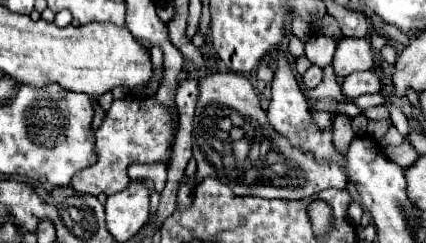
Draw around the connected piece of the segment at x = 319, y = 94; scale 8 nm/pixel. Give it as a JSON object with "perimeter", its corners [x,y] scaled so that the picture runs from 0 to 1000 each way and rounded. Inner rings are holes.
{"perimeter":[[[779,263],[768,272],[761,288],[761,317],[756,337],[739,366],[721,366],[711,342],[702,337],[702,358],[718,403],[761,416],[761,444],[739,444],[742,453],[786,457],[779,420],[810,420],[810,399],[800,387],[800,358],[789,333],[789,309]]]}

